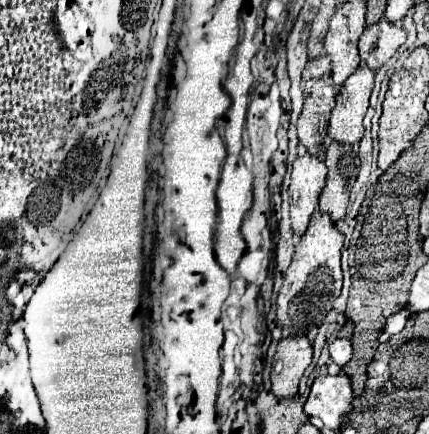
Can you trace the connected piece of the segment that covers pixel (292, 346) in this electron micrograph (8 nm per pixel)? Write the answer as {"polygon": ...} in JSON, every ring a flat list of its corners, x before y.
{"polygon":[[289,335,279,341,271,371,271,391,275,397,285,399,297,395,297,385,303,377,303,371,309,367,311,357,313,345,305,335]]}

